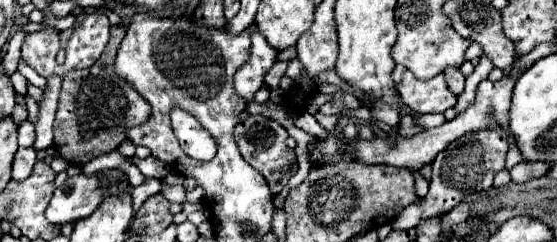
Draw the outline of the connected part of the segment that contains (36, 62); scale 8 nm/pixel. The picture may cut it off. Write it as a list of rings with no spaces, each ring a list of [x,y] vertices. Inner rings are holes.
[[[47,28],[41,32],[33,32],[25,38],[21,58],[45,78],[51,74],[63,76],[63,68],[55,62],[57,50],[59,50],[59,32],[55,28]]]

